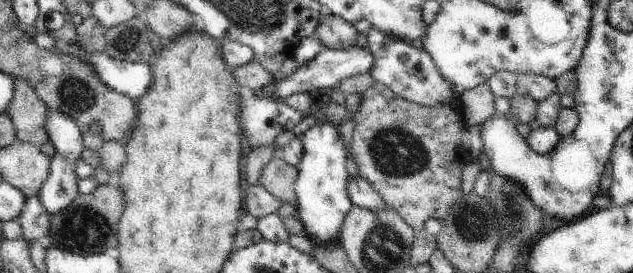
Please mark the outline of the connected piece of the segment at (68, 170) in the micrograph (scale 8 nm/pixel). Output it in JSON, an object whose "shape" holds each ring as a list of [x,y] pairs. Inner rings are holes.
{"shape":[[[59,109],[49,110],[45,130],[49,140],[55,145],[55,154],[51,158],[49,174],[44,185],[40,188],[39,196],[42,205],[53,216],[55,213],[66,209],[80,194],[76,186],[79,177],[76,175],[75,167],[81,157],[82,150],[85,148],[82,143],[83,133],[79,125],[68,114],[64,114]]]}

